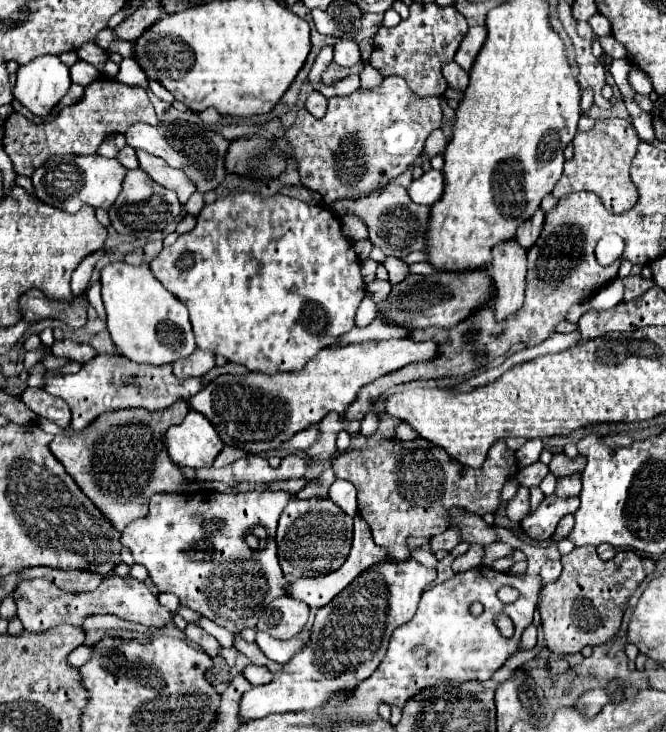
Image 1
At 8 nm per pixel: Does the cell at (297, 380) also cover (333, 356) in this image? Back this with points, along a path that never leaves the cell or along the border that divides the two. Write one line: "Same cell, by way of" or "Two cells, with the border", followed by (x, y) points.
Same cell, by way of (316, 372)

